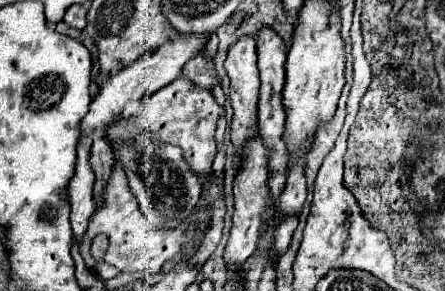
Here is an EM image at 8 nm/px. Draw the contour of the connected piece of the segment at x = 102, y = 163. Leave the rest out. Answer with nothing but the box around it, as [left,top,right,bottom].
[90,137,114,203]

